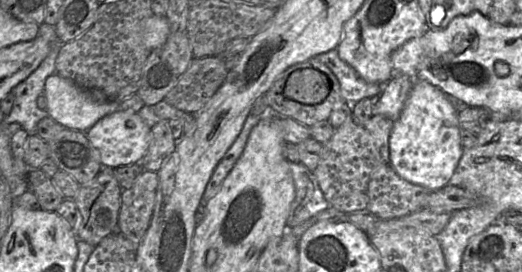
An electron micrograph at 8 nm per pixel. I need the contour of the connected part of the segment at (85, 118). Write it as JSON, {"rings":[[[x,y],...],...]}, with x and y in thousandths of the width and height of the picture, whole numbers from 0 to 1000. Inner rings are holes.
{"rings":[[[109,268],[86,301],[90,415],[126,474],[165,485],[199,426],[230,397],[230,379],[184,357]]]}

